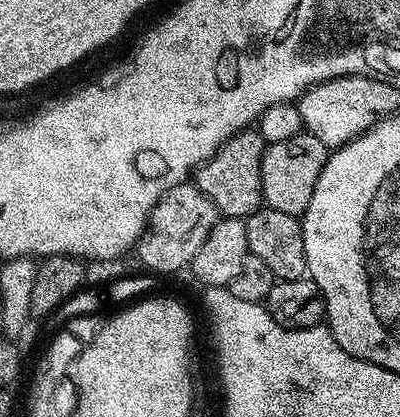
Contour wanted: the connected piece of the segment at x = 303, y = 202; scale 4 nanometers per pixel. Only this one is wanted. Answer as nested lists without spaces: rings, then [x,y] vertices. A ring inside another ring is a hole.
[[[305,130],[296,134],[296,138],[284,138],[284,142],[267,144],[260,166],[265,207],[297,218],[302,217],[308,210],[308,202],[312,202],[312,190],[316,190],[316,182],[324,170],[327,155],[324,142]]]

